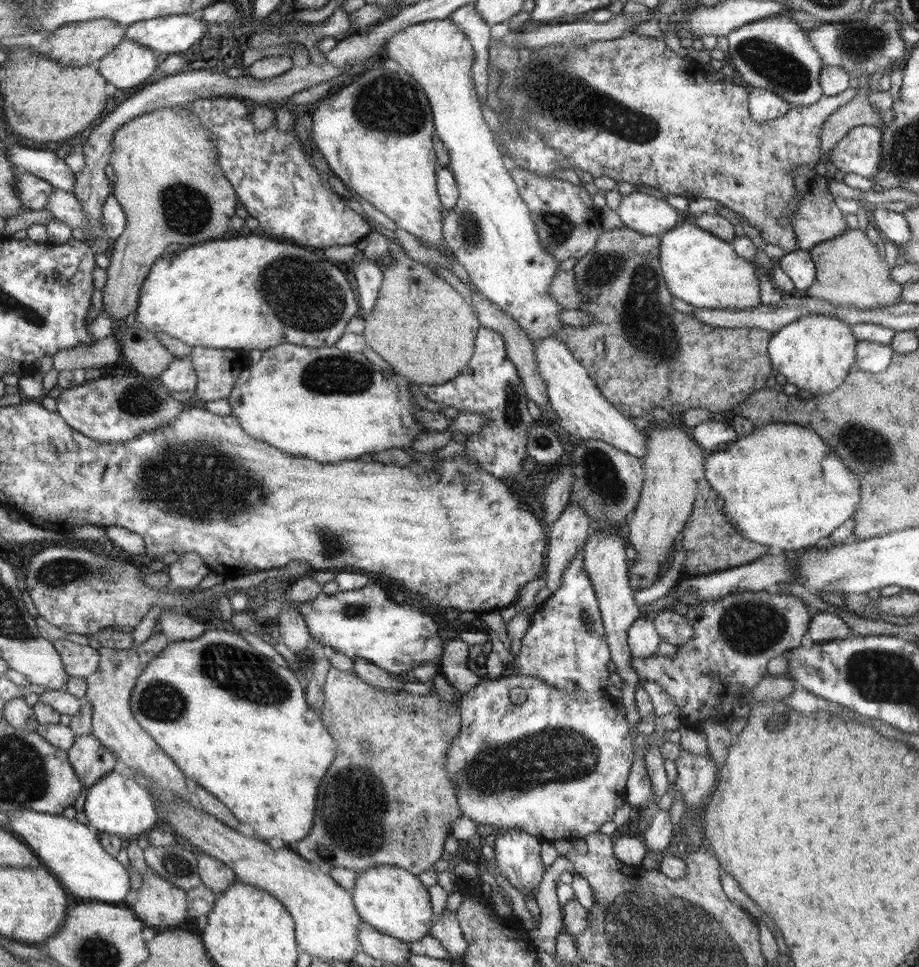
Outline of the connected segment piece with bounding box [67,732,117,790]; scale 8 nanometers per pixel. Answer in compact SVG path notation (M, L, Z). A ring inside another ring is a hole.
M92 732L80 737L76 735L75 744L67 755L86 790L112 772L117 762L114 752L106 748Z

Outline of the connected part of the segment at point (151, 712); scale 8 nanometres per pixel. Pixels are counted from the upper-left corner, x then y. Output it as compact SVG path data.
M208 629L194 640L183 640L170 643L163 648L154 660L137 676L138 680L130 695L132 714L138 724L158 743L158 746L180 767L186 778L211 792L220 802L224 802L232 815L240 823L248 824L257 838L262 841L282 839L288 847L304 840L312 831L318 807L319 784L327 774L328 767L334 762L337 742L323 724L321 715L306 704L306 690L300 686L293 667L282 667L256 651L241 635L225 629Z

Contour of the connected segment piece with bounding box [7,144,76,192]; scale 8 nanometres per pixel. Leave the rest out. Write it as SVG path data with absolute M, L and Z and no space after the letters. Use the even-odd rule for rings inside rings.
M12 144L7 154L16 167L17 174L30 172L51 184L54 189L73 192L76 174L55 152L32 150Z

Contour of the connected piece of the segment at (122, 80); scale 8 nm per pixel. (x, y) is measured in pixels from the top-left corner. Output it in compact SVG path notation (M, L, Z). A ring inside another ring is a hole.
M123 39L96 66L108 84L124 90L138 86L156 70L156 56L154 50L136 44L134 40Z

